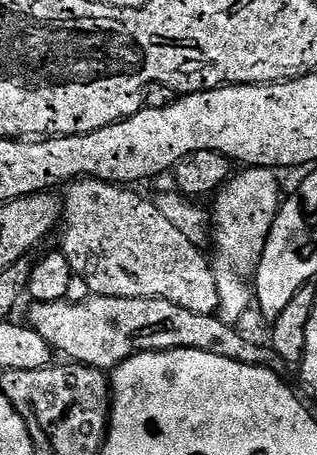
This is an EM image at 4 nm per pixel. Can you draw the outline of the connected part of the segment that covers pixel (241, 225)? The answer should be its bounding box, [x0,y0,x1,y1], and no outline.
[211,167,282,324]

